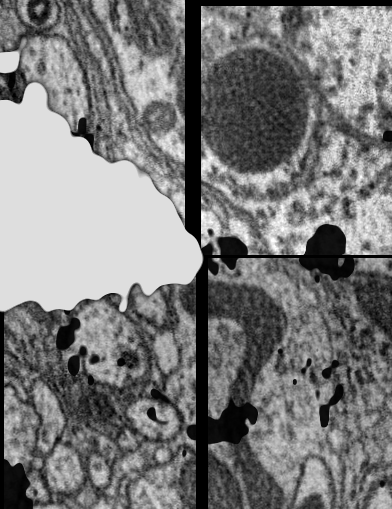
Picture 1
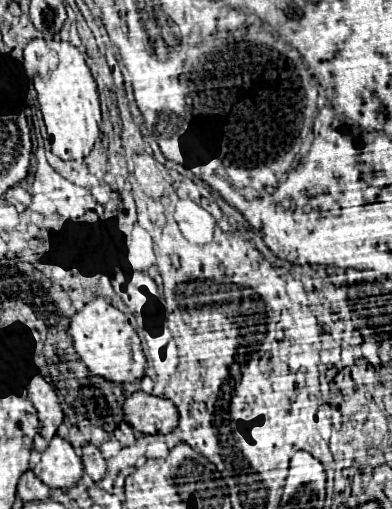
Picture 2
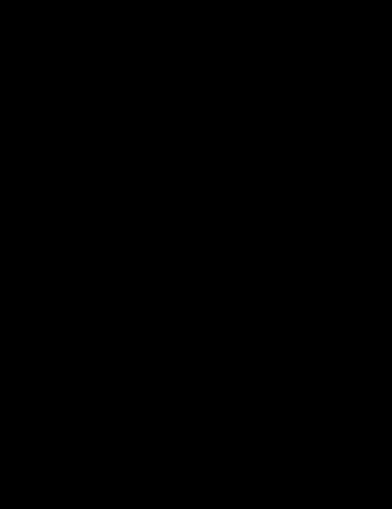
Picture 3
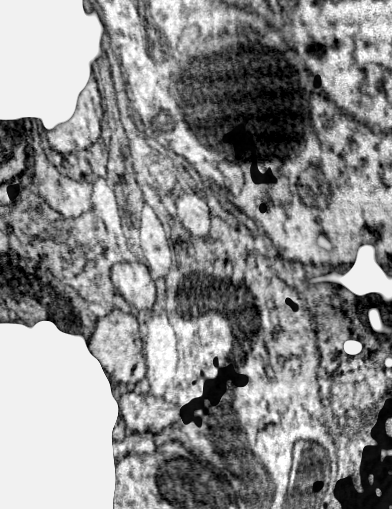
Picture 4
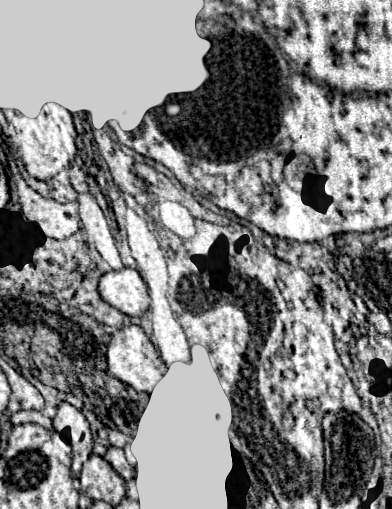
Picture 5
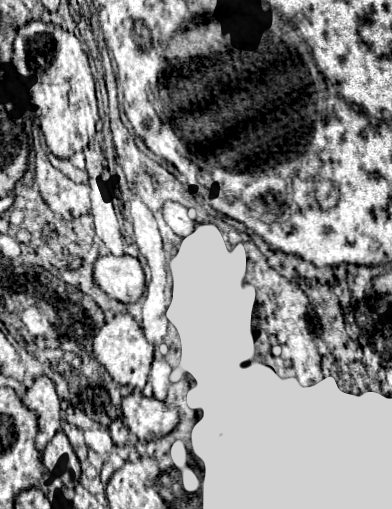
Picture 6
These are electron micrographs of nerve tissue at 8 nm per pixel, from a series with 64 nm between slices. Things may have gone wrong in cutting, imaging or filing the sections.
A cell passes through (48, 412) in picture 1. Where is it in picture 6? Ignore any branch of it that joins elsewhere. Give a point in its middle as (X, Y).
(42, 399)

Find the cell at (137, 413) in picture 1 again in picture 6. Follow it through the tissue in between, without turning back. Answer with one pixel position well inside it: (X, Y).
(143, 416)

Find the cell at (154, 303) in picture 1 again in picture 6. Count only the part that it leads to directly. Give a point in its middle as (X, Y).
(121, 275)

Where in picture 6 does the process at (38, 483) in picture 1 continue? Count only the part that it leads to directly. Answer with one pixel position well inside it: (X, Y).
(32, 501)

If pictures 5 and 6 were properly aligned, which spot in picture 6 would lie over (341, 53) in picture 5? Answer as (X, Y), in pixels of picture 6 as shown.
(377, 83)

